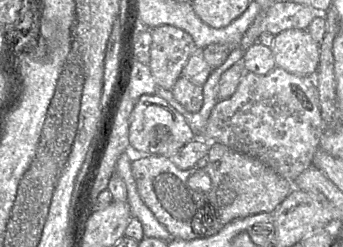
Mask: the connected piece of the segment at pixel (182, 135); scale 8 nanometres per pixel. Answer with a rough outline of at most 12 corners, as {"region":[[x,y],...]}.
{"region":[[156,94],[129,117],[133,155],[171,157],[195,136]]}

